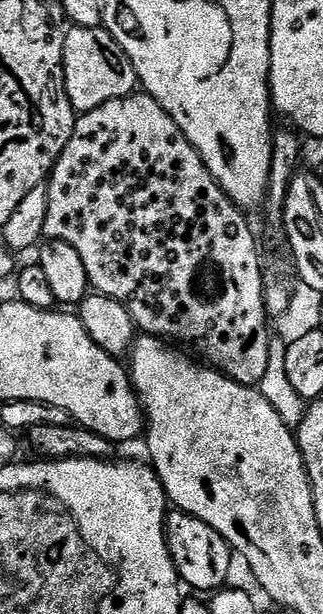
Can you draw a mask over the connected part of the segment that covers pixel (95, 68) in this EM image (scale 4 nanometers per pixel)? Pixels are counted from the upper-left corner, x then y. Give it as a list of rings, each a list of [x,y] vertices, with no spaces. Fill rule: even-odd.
[[[74,26],[67,29],[62,67],[68,100],[79,115],[100,108],[100,104],[108,104],[108,100],[127,98],[140,86],[132,60],[128,60],[120,44],[116,44],[116,40],[104,28]]]

